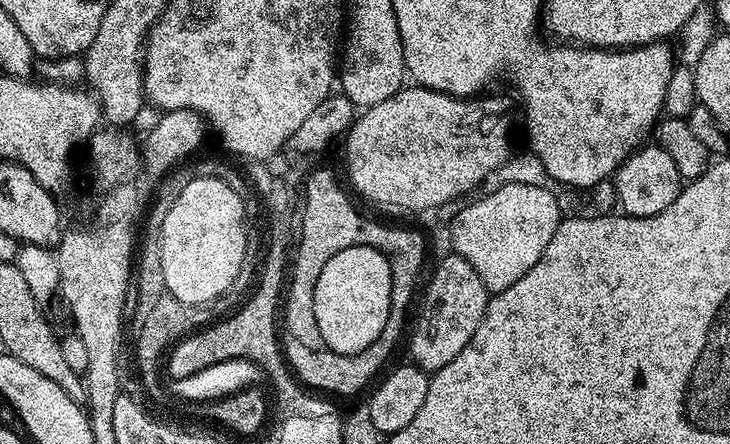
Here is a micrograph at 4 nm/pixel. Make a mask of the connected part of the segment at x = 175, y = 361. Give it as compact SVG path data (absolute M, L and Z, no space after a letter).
M280 244L272 248L267 277L258 293L251 293L247 297L249 300L233 316L228 316L225 320L220 320L217 324L202 329L201 332L189 331L183 338L175 341L166 356L168 372L172 375L171 379L176 382L191 381L192 375L198 370L227 360L251 360L267 375L285 377L288 368L282 355L281 341L276 341L278 305L282 300L276 295L278 280L280 280Z

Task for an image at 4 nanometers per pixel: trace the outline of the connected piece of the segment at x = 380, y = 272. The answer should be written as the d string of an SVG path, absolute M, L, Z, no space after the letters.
M368 244L350 246L334 254L322 274L318 277L318 286L314 286L314 315L318 317L318 330L322 333L324 347L329 352L338 354L358 354L370 346L382 334L382 326L386 326L386 318L390 318L392 305L392 271L390 262L377 248Z

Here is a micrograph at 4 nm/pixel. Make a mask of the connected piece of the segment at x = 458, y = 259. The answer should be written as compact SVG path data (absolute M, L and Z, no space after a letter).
M455 254L437 266L428 280L428 289L424 292L424 305L420 308L420 317L416 325L411 325L412 341L408 348L412 351L411 363L429 374L442 370L446 362L454 362L462 350L466 350L466 342L474 338L474 330L478 330L478 322L482 322L482 314L486 314L486 306L490 299L487 286L478 278L478 270L466 262L466 258Z

